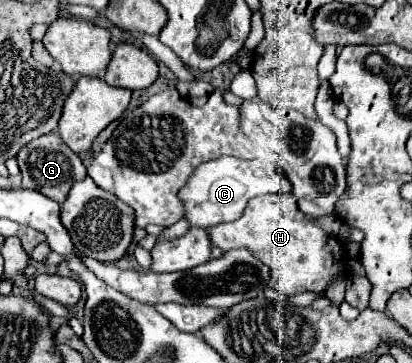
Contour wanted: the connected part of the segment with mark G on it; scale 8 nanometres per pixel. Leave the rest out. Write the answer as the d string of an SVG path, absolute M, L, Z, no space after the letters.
M49 133L45 137L39 137L37 141L31 141L25 149L21 149L17 161L23 175L23 187L39 191L57 203L63 203L67 199L67 193L75 181L87 177L87 169L79 155L73 153L57 133Z

